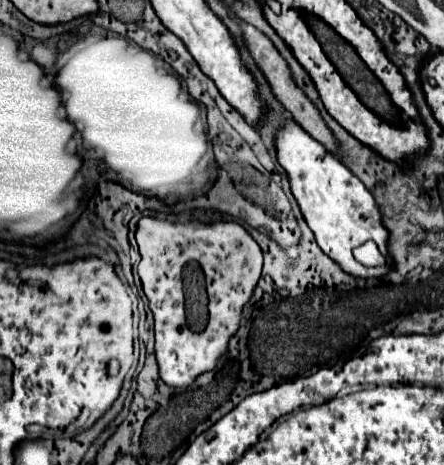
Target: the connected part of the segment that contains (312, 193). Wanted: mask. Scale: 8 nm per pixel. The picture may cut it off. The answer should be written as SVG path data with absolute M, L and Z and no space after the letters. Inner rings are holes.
M289 121L277 133L277 159L289 173L291 191L301 207L307 225L315 233L315 239L323 253L329 255L345 273L353 277L369 279L385 276L390 266L365 267L359 261L355 261L351 253L353 247L365 243L367 239L373 239L381 253L387 257L387 261L393 265L389 253L389 231L383 227L381 213L367 187L319 141L315 141L313 137L309 137L309 133L297 127L295 121Z

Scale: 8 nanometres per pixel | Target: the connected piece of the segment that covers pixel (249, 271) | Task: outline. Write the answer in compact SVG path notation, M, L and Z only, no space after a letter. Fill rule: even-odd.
M141 217L135 237L141 253L139 277L149 299L149 309L155 317L155 355L159 363L159 377L169 387L189 387L201 373L215 369L217 361L225 355L229 337L237 333L243 307L251 299L261 275L261 247L239 223L233 221L181 225L155 217ZM189 261L199 263L207 281L209 325L203 333L189 331L185 323L183 267Z

